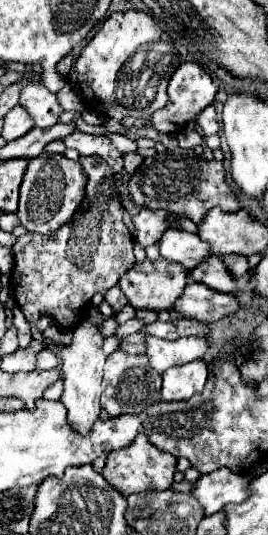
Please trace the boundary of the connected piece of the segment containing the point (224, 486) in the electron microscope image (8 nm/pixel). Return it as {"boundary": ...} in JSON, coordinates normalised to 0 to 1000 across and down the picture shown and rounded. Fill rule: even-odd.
{"boundary":[[[821,875],[754,890],[731,901],[731,912],[716,916],[716,923],[731,927],[761,957],[784,964],[828,953],[843,942],[910,938],[933,927],[933,916],[925,916],[933,901],[940,893],[925,886],[881,886],[851,875]]]}

